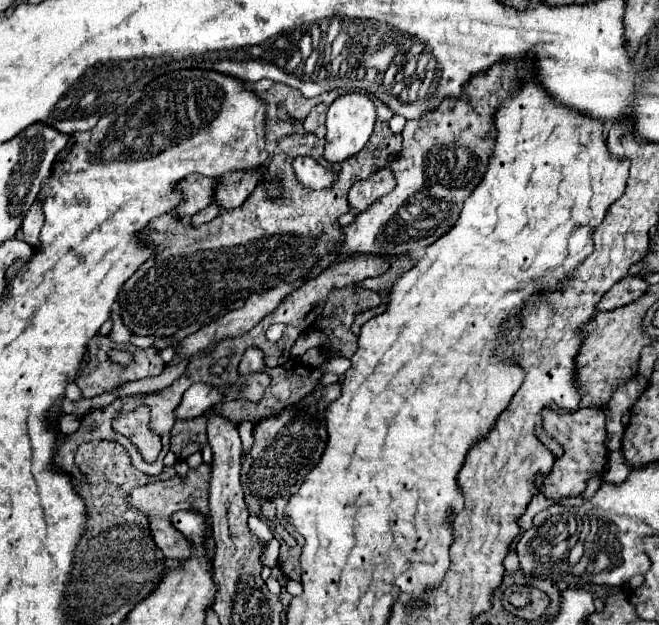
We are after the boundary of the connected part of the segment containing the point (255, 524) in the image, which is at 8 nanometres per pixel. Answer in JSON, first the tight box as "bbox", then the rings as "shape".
{"bbox":[248,516,274,542],"shape":[[[250,516],[250,518],[248,518],[248,528],[250,528],[250,532],[254,532],[254,536],[258,536],[262,542],[274,538],[272,528],[270,528],[264,520],[260,520],[258,516]]]}

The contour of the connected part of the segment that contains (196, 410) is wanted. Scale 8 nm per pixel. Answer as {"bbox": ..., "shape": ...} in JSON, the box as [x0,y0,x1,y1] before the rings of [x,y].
{"bbox":[174,384,222,420],"shape":[[[194,384],[190,386],[190,390],[184,392],[180,406],[174,410],[174,418],[194,420],[220,402],[222,402],[222,388],[212,388],[208,384]]]}

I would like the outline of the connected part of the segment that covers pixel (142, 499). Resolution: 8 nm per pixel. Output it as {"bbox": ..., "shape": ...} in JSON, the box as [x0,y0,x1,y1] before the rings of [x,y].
{"bbox":[130,462,212,560],"shape":[[[202,462],[198,468],[188,470],[186,478],[182,476],[174,476],[166,482],[154,482],[154,484],[146,484],[142,488],[136,488],[130,492],[130,502],[132,506],[136,506],[138,510],[146,512],[150,518],[150,530],[152,536],[156,540],[156,544],[162,548],[166,558],[178,558],[178,560],[188,560],[194,554],[194,544],[192,540],[188,540],[186,536],[182,536],[182,532],[178,532],[172,526],[170,516],[178,510],[194,510],[198,514],[202,514],[204,518],[210,516],[208,510],[208,496],[210,496],[210,476],[212,476],[212,464]]]}

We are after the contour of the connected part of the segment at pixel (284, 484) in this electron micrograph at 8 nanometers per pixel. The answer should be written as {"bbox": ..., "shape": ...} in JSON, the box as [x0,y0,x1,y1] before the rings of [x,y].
{"bbox":[240,380,340,516],"shape":[[[340,380],[330,384],[330,386],[318,386],[316,392],[308,394],[298,404],[284,408],[278,416],[272,416],[272,418],[266,418],[266,420],[260,420],[258,424],[254,424],[254,430],[252,430],[254,444],[252,444],[252,450],[242,456],[242,474],[240,474],[244,496],[246,496],[246,508],[250,514],[260,514],[260,506],[264,502],[274,502],[276,504],[276,516],[282,516],[290,494],[298,492],[298,488],[302,486],[302,480],[306,478],[310,468],[314,468],[314,464],[320,460],[320,456],[326,448],[328,436],[324,434],[324,430],[326,430],[324,410],[338,396],[340,396]]]}

